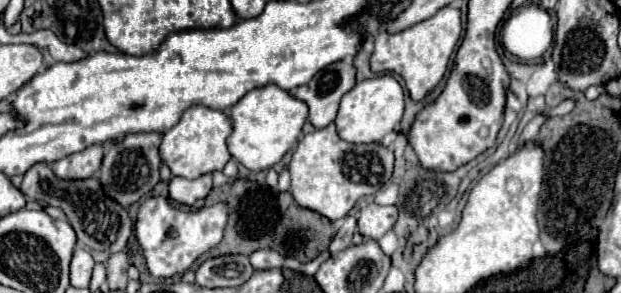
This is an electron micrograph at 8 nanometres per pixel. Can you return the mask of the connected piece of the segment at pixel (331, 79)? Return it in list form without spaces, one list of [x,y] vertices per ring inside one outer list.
[[[337,61],[321,69],[313,79],[293,91],[293,95],[309,105],[309,121],[323,129],[337,117],[341,95],[355,83],[355,67],[349,61]]]

